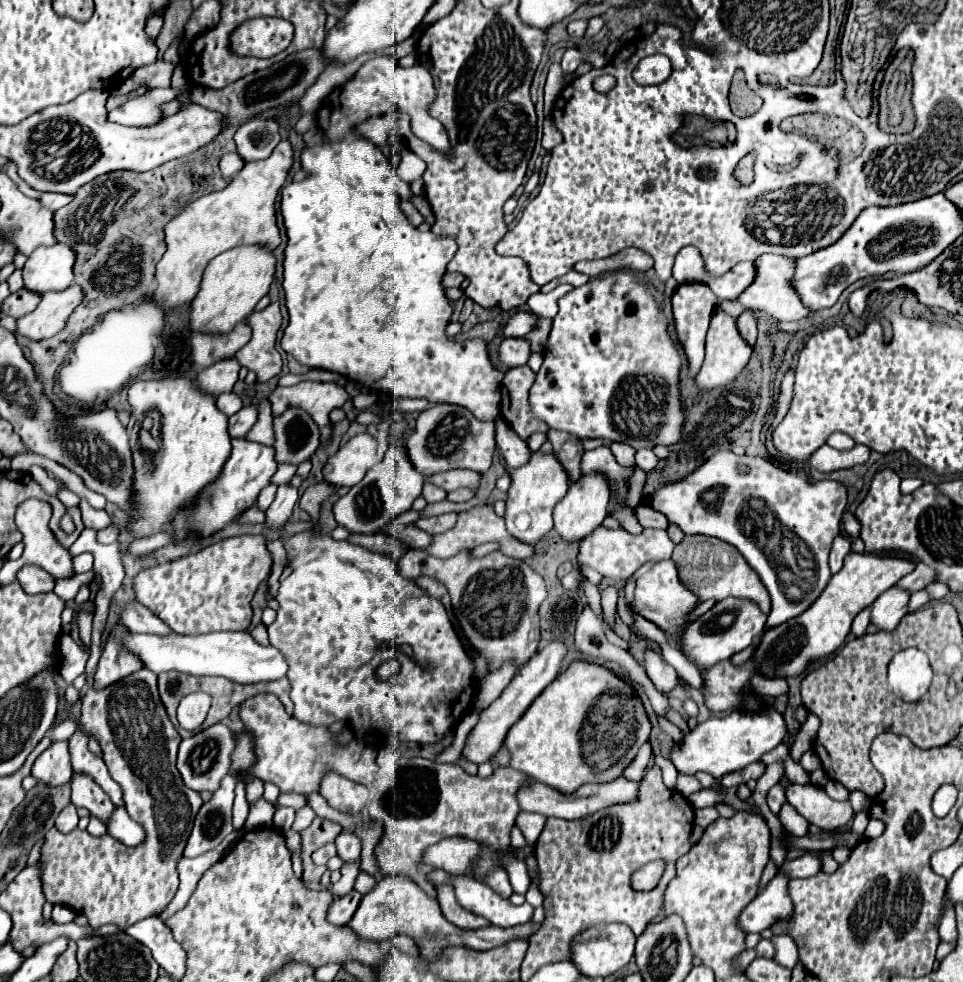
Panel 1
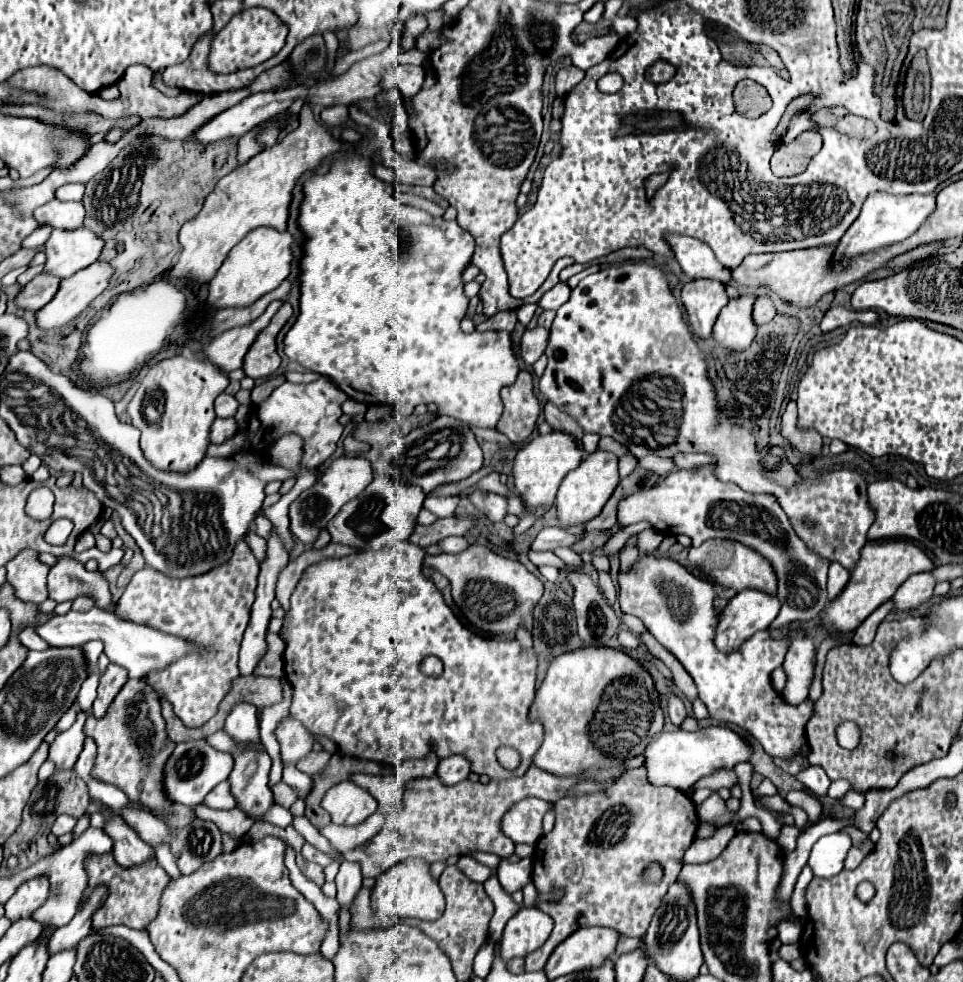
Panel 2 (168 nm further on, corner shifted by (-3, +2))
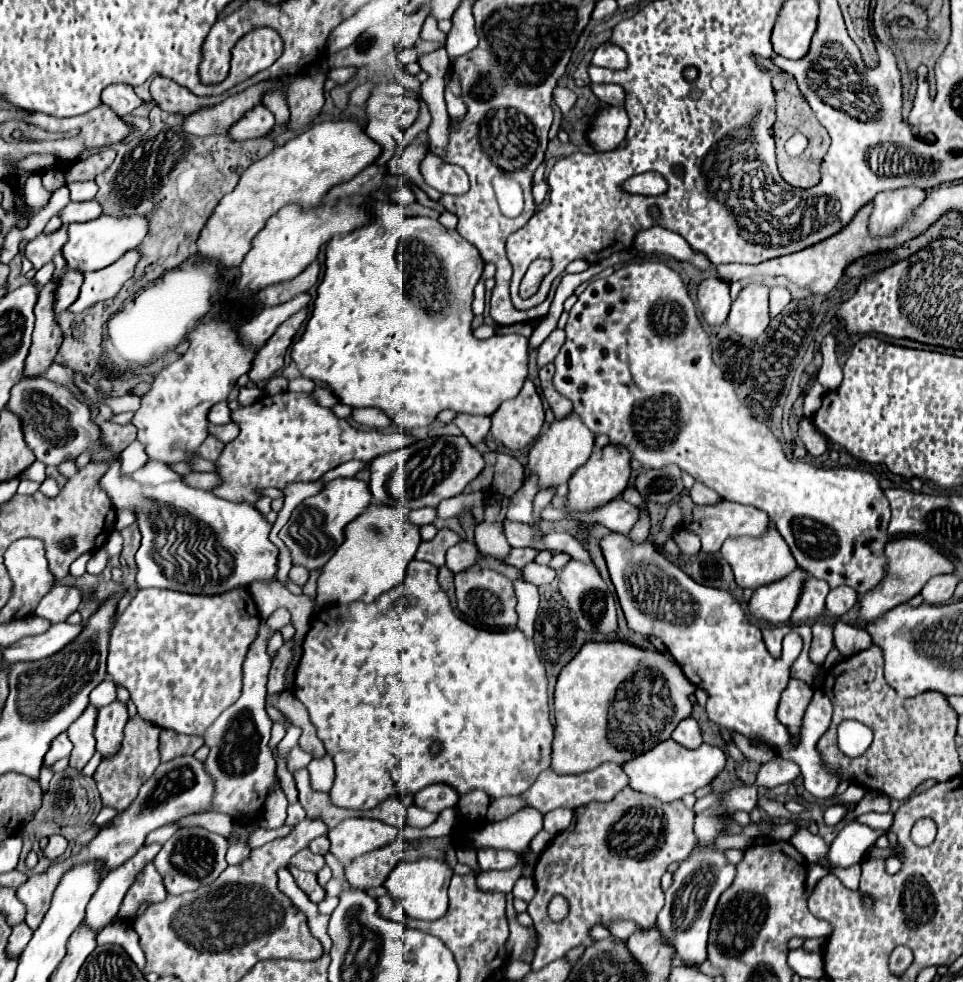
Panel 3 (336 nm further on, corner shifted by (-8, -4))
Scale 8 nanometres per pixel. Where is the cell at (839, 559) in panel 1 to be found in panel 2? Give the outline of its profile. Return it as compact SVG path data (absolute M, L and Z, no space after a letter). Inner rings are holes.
M831 563L829 567L829 583L827 583L827 591L829 591L829 599L835 597L839 593L839 589L843 589L843 585L849 581L849 571L843 571L841 565Z

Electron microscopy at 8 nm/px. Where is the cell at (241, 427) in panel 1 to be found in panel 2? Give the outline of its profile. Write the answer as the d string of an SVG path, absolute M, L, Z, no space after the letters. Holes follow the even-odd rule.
M233 417L229 419L217 419L211 427L211 443L225 443L237 433L237 421Z

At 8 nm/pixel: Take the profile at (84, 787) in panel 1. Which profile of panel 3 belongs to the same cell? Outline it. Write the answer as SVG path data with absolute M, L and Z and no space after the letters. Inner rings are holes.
M148 863L136 877L136 883L130 887L130 891L124 897L124 903L118 911L118 919L122 921L130 921L136 917L138 909L148 903L160 903L166 899L166 889L162 885L162 877L158 875L158 871L152 867L152 863Z

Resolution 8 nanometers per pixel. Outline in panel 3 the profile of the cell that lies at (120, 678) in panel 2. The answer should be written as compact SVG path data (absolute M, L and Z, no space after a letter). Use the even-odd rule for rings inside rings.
M118 701L98 709L98 721L96 721L94 737L96 737L96 751L104 759L120 751L126 721L128 721L128 709Z

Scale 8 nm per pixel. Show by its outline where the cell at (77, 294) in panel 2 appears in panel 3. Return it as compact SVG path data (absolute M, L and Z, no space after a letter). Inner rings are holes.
M132 249L132 251L128 251L128 255L124 255L116 263L112 263L104 269L86 273L84 285L80 289L80 297L76 303L72 303L70 311L82 313L84 309L92 307L94 303L112 299L122 289L122 285L134 275L138 261L140 261L140 251Z

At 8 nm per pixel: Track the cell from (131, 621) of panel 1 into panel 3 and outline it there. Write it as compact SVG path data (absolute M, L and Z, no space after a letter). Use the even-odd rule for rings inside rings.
M54 587L40 601L36 615L50 621L50 625L66 621L70 613L80 605L80 591L76 587Z

